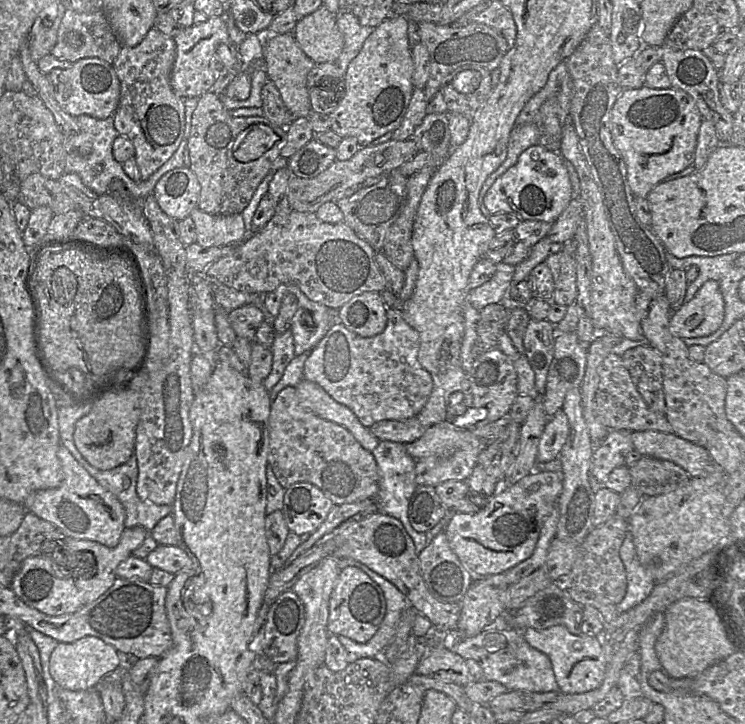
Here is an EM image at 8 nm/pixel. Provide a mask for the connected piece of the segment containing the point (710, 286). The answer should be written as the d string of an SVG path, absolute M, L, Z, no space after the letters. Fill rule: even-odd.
M708 280L694 298L671 315L669 330L683 340L714 333L724 320L724 299L717 281Z

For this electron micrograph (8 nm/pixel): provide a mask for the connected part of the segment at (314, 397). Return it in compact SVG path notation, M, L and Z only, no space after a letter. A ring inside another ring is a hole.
M302 378L296 389L303 406L320 418L347 428L366 450L377 447L380 441L370 428L363 426L350 408L334 400L320 385Z

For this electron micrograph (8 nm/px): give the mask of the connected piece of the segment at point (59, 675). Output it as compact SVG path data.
M86 636L71 643L58 643L49 660L49 672L55 683L60 688L70 691L92 689L119 667L119 652L95 636Z

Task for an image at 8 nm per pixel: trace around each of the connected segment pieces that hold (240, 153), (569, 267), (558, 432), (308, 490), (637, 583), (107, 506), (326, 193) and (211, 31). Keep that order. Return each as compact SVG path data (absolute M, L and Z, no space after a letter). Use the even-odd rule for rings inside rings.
M255 124L247 129L249 133L239 148L233 151L234 158L242 163L258 159L279 140L279 136L264 124Z
M559 251L550 255L543 262L553 276L554 292L551 303L569 306L576 303L577 281L576 260L567 251Z
M559 410L545 425L538 446L537 461L547 463L558 458L568 436L568 418L562 410Z
M302 481L286 489L281 510L289 531L301 536L317 530L333 506L317 486Z
M630 532L623 540L619 549L619 556L626 571L627 589L623 600L615 606L620 613L624 613L646 599L657 582L640 563Z
M61 443L58 458L63 471L61 485L33 493L29 503L25 503L27 510L54 524L68 537L95 541L110 548L115 547L125 529L126 511L123 504L114 494L101 486Z
M391 138L378 145L362 146L350 159L335 160L326 170L313 178L299 178L293 174L289 177L287 186L289 205L292 210L298 212L315 213L322 204L343 198L344 192L350 187L368 178L398 169L405 162L412 160L419 151L413 138L402 141Z
M221 16L208 18L201 24L184 28L173 39L176 43L176 59L170 78L171 87L181 99L200 97L210 91L224 67L217 50L221 44L231 44L226 21Z

